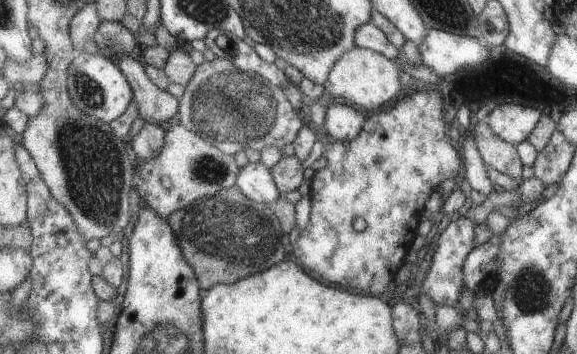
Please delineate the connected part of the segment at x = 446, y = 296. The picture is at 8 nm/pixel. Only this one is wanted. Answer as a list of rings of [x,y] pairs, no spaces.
[[[458,216],[456,220],[449,222],[444,231],[438,236],[431,258],[431,265],[425,273],[420,288],[420,294],[424,293],[429,296],[434,307],[438,304],[456,307],[458,294],[463,289],[461,266],[465,256],[473,249],[472,238],[475,225],[471,219]]]

